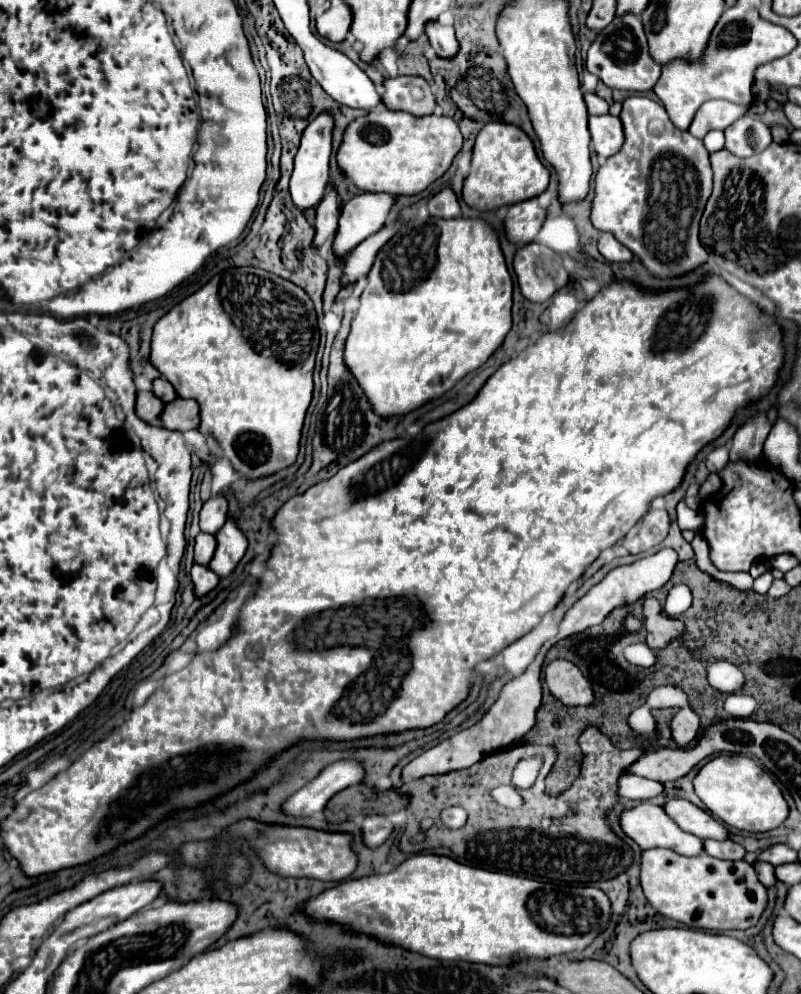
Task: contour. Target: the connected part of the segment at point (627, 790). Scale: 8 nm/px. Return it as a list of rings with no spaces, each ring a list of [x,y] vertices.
[[[626,773],[618,781],[618,795],[632,801],[648,801],[652,797],[658,797],[662,791],[664,791],[662,783],[656,783],[632,773]]]

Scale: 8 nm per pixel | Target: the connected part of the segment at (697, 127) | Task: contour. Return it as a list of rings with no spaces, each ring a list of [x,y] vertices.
[[[706,101],[694,115],[688,131],[702,139],[712,129],[726,129],[736,117],[742,117],[746,113],[746,105],[736,105],[730,101]]]

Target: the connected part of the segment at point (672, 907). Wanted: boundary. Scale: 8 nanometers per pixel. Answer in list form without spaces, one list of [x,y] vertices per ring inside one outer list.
[[[648,849],[642,853],[640,883],[648,903],[660,915],[694,929],[750,929],[768,907],[768,891],[758,881],[754,865],[746,861],[722,861],[706,853],[684,857],[672,853],[672,849]]]

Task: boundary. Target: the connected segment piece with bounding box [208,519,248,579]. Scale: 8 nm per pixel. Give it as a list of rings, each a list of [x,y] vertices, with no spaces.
[[[228,519],[226,525],[220,529],[220,533],[216,533],[216,553],[210,561],[210,569],[220,577],[228,577],[236,565],[240,563],[240,559],[246,553],[246,537],[244,533],[236,527],[234,519]]]

